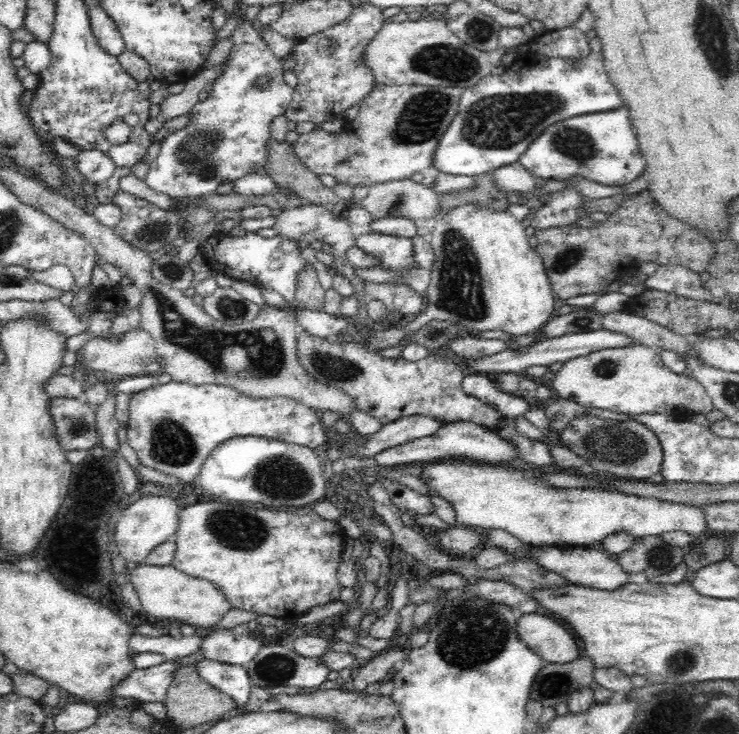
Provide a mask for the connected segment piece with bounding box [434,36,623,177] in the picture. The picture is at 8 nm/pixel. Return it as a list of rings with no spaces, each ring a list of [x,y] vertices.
[[[598,36],[590,39],[590,54],[582,60],[571,58],[548,58],[533,54],[528,49],[519,52],[516,60],[509,65],[503,74],[489,74],[478,84],[463,90],[459,101],[458,112],[454,116],[444,136],[438,142],[434,167],[440,171],[454,175],[488,175],[494,170],[514,164],[526,149],[537,139],[546,128],[574,116],[594,114],[617,109],[623,106],[622,98],[617,89],[610,82],[610,78],[604,64],[602,43]]]

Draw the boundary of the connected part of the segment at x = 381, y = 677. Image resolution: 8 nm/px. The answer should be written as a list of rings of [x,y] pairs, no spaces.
[[[400,646],[390,647],[375,654],[366,664],[358,668],[358,675],[349,684],[352,690],[364,692],[365,688],[376,681],[384,682],[390,676],[390,669],[396,662],[403,661],[407,655],[406,649]]]

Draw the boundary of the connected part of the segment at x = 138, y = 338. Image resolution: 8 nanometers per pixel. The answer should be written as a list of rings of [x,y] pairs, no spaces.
[[[140,327],[125,332],[118,340],[93,338],[83,346],[83,361],[85,368],[92,370],[94,374],[114,379],[124,377],[139,377],[146,375],[144,366],[159,360],[155,353],[155,340],[150,333]]]

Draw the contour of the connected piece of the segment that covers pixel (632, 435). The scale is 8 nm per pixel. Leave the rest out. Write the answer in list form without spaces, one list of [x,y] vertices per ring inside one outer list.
[[[593,415],[576,416],[569,421],[558,438],[579,457],[586,459],[590,467],[600,474],[622,479],[648,480],[661,472],[663,451],[661,442],[652,429],[636,420],[617,421],[602,419]]]

